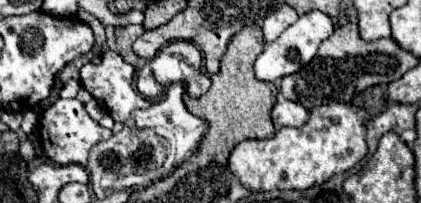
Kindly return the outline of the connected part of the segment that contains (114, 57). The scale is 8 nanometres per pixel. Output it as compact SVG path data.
M107 50L101 54L101 58L97 62L87 62L81 66L79 70L79 78L81 78L81 86L97 100L103 104L103 108L107 110L107 114L115 120L125 124L131 116L133 110L147 110L151 106L149 100L145 100L133 86L135 80L135 66L125 62L121 54Z

